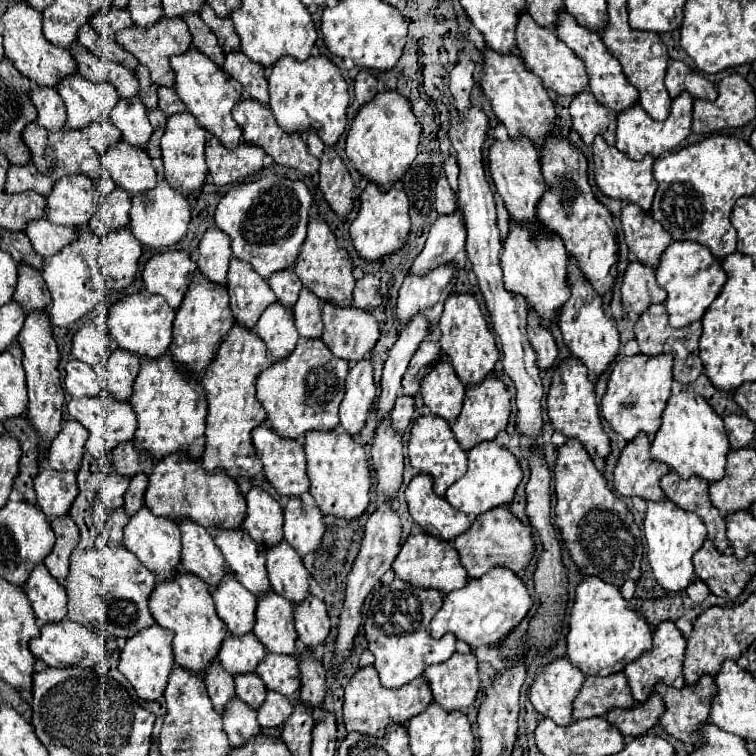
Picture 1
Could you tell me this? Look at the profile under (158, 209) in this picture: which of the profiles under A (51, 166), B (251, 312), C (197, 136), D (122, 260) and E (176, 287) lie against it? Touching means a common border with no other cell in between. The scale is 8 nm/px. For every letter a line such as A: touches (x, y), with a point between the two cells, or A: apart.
A: apart
B: apart
C: touches (173, 187)
D: touches (135, 237)
E: touches (163, 249)

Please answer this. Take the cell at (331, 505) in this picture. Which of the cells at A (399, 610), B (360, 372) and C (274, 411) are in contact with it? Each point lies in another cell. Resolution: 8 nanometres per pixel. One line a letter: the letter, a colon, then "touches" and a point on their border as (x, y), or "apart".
A: apart
B: touches (348, 433)
C: touches (319, 430)

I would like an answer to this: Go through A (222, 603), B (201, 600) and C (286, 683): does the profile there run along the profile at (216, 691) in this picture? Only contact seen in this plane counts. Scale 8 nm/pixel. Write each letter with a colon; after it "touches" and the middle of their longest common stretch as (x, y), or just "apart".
A: apart
B: touches (209, 665)
C: apart

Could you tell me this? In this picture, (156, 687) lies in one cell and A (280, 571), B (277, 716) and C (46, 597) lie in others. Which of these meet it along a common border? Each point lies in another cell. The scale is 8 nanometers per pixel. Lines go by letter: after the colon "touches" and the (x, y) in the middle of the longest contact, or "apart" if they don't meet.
A: apart
B: apart
C: apart

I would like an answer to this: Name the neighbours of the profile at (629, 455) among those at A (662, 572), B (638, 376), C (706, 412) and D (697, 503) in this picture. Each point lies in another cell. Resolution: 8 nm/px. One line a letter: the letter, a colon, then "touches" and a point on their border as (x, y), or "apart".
A: touches (655, 500)
B: touches (636, 434)
C: touches (654, 458)
D: touches (659, 483)

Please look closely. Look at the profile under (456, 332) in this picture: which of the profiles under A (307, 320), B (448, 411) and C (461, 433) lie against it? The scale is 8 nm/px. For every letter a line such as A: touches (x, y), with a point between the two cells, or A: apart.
A: apart
B: touches (456, 373)
C: touches (480, 382)

